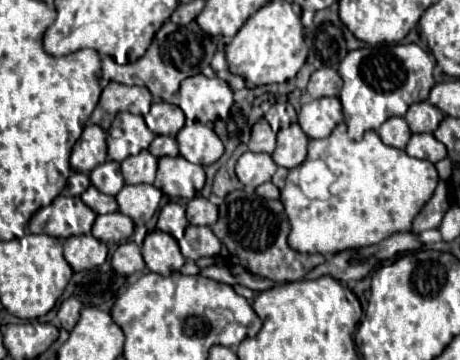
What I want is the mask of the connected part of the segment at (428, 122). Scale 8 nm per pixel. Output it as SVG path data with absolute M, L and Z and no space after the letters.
M416 102L414 106L410 106L404 118L414 134L434 132L442 120L442 112L436 106L430 106L430 102Z

